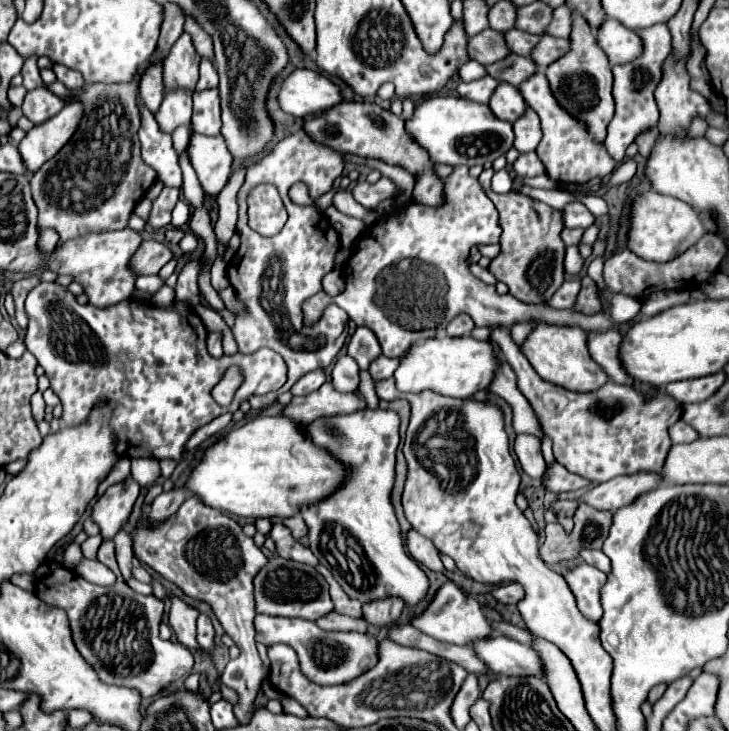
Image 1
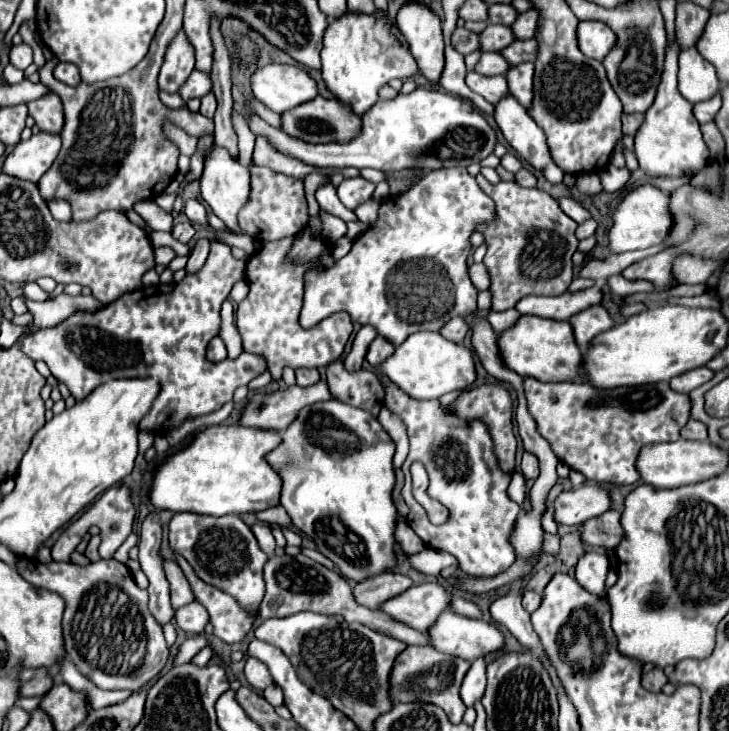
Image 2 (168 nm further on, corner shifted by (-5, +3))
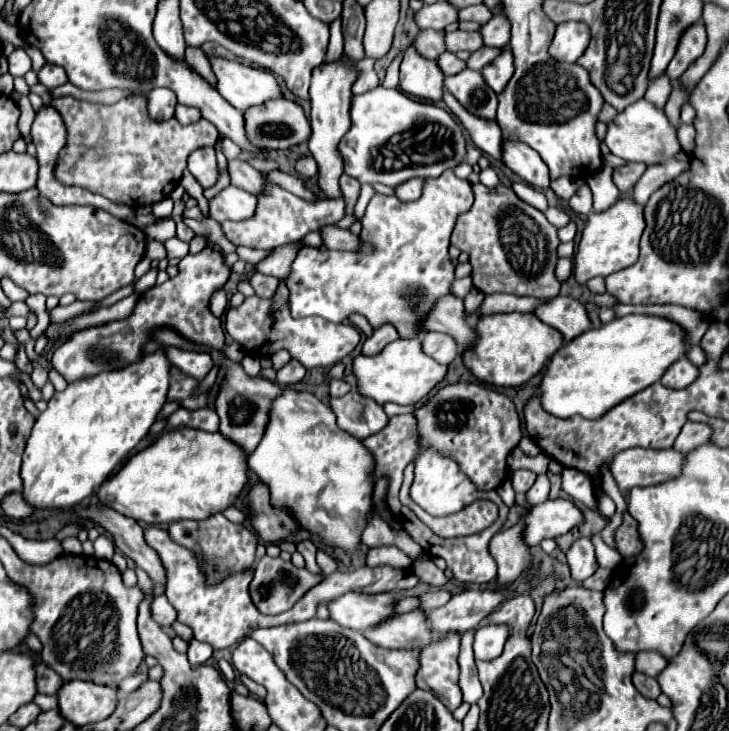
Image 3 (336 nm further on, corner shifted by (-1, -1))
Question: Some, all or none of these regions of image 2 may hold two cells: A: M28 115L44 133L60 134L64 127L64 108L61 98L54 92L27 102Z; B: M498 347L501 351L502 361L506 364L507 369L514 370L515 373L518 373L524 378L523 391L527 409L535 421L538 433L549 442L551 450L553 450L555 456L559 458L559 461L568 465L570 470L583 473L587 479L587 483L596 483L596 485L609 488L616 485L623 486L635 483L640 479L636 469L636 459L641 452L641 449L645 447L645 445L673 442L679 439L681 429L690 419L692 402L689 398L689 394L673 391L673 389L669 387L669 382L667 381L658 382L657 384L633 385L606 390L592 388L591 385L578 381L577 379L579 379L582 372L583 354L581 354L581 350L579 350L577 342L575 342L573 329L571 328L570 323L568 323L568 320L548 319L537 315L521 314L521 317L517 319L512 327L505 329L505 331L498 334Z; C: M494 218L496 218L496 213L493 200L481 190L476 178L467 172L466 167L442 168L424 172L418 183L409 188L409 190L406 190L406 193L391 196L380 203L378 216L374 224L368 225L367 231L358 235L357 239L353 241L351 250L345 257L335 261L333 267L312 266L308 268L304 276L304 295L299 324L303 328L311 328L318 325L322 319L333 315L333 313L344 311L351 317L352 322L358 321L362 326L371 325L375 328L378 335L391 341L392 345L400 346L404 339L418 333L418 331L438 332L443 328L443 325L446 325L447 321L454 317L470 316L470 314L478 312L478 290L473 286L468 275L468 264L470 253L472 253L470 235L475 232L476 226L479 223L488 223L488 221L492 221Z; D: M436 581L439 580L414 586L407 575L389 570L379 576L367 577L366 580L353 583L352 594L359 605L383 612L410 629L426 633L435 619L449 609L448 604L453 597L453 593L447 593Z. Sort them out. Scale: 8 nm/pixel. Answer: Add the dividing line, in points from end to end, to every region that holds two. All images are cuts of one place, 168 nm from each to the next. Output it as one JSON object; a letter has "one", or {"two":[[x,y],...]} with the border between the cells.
{"A":"one","B":{"two":[[524,378],[532,376],[540,381],[577,380]]},"C":"one","D":{"two":[[413,586],[387,598],[378,609]]}}

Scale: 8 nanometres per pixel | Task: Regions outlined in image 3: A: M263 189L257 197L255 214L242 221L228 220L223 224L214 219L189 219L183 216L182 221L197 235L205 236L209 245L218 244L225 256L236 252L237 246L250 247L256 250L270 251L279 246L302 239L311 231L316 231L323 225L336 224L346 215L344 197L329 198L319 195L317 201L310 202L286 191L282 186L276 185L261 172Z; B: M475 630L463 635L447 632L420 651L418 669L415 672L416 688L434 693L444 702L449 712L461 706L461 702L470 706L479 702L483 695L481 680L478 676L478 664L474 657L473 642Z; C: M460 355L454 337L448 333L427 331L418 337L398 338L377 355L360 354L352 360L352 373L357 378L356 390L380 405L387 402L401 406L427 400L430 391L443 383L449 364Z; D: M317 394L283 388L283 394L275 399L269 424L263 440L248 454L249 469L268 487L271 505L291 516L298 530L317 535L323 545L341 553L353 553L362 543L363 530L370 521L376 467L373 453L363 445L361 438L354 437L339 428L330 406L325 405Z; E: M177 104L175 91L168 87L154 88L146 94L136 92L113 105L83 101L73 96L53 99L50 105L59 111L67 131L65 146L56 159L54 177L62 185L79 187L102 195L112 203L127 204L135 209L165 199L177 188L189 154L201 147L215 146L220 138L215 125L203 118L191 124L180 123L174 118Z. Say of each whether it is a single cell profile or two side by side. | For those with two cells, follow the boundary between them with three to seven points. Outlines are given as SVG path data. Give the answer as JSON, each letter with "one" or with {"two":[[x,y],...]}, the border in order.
{"A":{"two":[[222,224],[221,228],[225,236],[236,246]]},"B":{"two":[[460,636],[457,658],[459,667],[457,683],[462,701]]},"C":{"two":[[421,337],[422,348],[439,362],[448,365]]},"D":"one","E":{"two":[[146,94],[148,112],[152,117],[158,119],[173,118]]}}

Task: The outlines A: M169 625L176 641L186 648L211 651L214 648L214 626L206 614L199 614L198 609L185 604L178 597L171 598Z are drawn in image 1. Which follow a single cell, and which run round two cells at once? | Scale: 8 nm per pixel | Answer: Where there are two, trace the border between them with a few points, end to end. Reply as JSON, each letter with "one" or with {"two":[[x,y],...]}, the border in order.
{"A":{"two":[[199,614],[195,621],[195,639],[201,647]]}}

